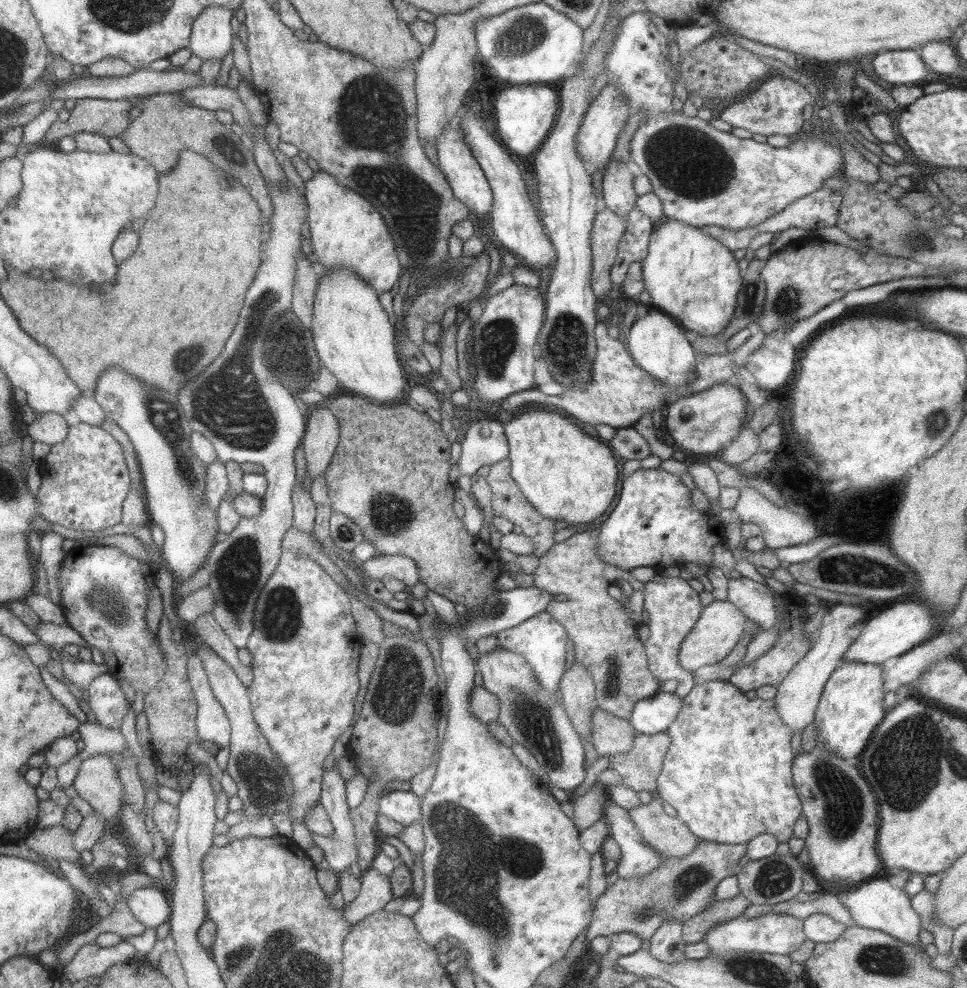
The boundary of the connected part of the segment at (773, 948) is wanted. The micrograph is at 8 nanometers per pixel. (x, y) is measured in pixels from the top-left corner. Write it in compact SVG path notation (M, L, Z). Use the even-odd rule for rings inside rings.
M773 912L756 918L737 916L736 918L716 923L704 933L702 941L709 948L708 958L726 954L731 950L789 955L798 950L807 939L803 927L804 921L801 918L792 916L790 913Z

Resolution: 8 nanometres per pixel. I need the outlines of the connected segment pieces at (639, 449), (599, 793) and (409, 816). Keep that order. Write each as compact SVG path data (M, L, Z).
M634 426L616 429L616 434L608 444L619 459L644 460L652 454L646 438L639 434Z
M594 784L585 794L571 798L575 815L573 821L579 832L598 822L605 814L609 794L604 784Z
M411 790L390 791L386 795L381 795L379 812L408 826L421 818L421 797L416 796Z

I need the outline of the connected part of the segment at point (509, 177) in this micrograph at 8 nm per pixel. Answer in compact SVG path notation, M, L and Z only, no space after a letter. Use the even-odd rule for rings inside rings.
M468 102L458 114L459 127L463 137L484 171L493 192L492 230L498 240L506 246L515 256L522 256L527 266L538 271L545 270L551 262L556 262L557 254L553 243L544 233L544 225L540 221L538 209L532 205L532 200L526 191L526 184L520 175L516 162L503 144L496 142L494 136L488 132L486 121L482 120L482 106L480 102Z

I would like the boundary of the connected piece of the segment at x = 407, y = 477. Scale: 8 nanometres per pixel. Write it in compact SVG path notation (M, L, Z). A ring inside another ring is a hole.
M338 392L334 395L332 404L328 407L337 418L339 427L341 428L341 439L336 447L336 452L333 454L327 471L325 472L325 479L327 488L329 490L330 503L332 503L332 511L344 514L348 519L356 522L360 526L364 534L364 541L370 542L376 551L381 555L401 555L412 558L416 567L418 567L419 580L422 584L426 584L428 590L440 594L444 598L450 600L454 604L464 604L470 609L476 610L478 606L484 604L487 598L495 591L495 582L502 572L502 562L498 558L497 552L489 545L489 543L482 541L477 535L472 535L466 528L464 528L463 520L456 516L453 510L453 502L455 500L455 484L450 483L450 445L446 435L440 427L440 423L434 421L428 413L422 413L412 408L406 402L393 404L380 404L376 401L370 401L366 397L360 395L345 396Z

